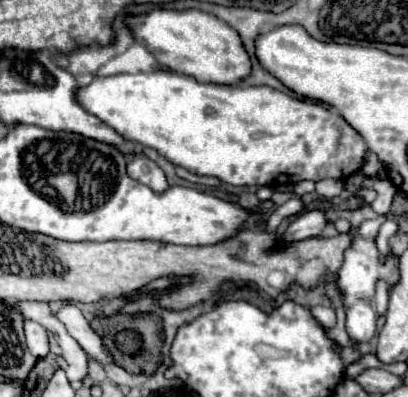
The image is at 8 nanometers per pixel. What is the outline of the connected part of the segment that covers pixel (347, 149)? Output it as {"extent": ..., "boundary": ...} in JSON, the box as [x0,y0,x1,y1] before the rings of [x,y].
{"extent":[79,70,367,186],"boundary":[[[161,70],[149,74],[95,76],[89,86],[79,90],[79,102],[85,110],[115,128],[123,138],[155,148],[169,162],[183,166],[193,174],[215,176],[233,186],[277,186],[297,184],[301,180],[319,182],[325,178],[345,180],[363,168],[367,156],[365,140],[335,108],[321,102],[291,98],[289,94],[271,90],[269,86],[199,84],[191,76]]]}

